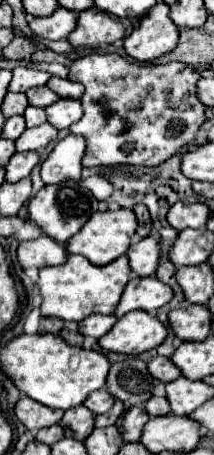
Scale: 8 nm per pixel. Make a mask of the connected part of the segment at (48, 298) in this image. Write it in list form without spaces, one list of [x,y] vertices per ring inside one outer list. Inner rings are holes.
[[[69,255],[63,265],[43,267],[39,269],[37,289],[41,295],[41,317],[57,317],[61,321],[75,321],[101,313],[111,315],[121,299],[121,293],[129,281],[129,263],[127,257],[119,257],[105,267],[97,267],[89,263],[83,255]]]

